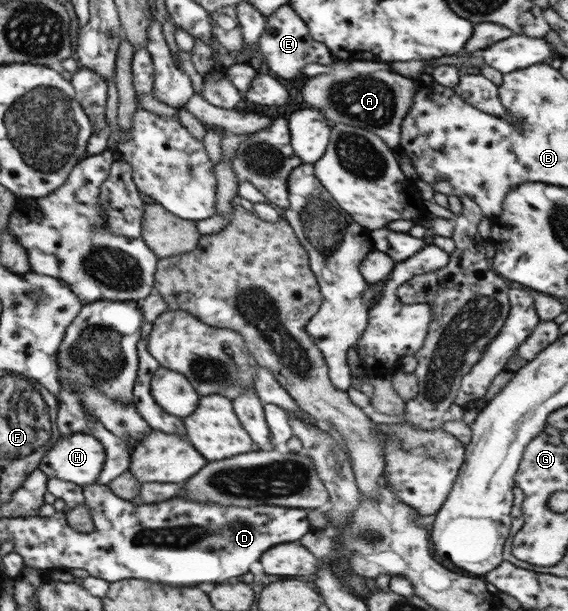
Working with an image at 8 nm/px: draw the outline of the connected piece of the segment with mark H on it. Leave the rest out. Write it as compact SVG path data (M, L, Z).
M74 432L69 436L63 436L54 447L49 449L41 459L39 470L42 470L51 478L60 478L67 482L74 482L81 488L85 485L93 485L102 474L106 464L106 449L102 441L94 435Z

